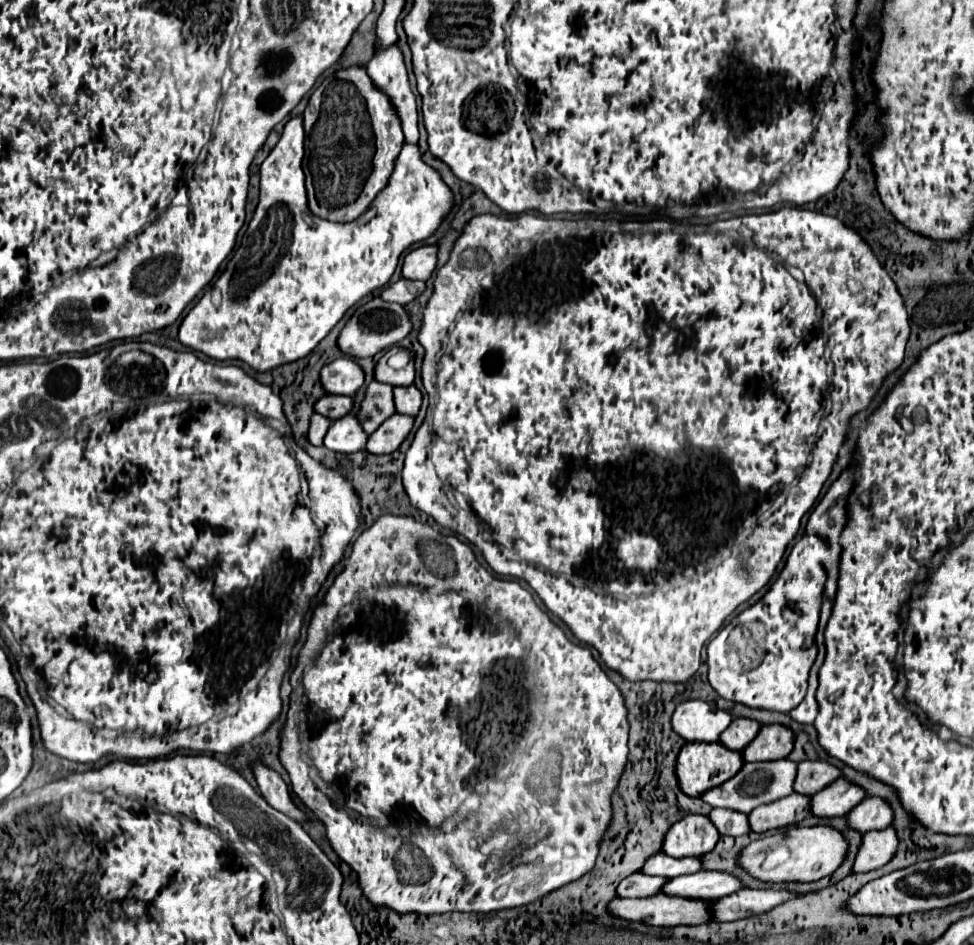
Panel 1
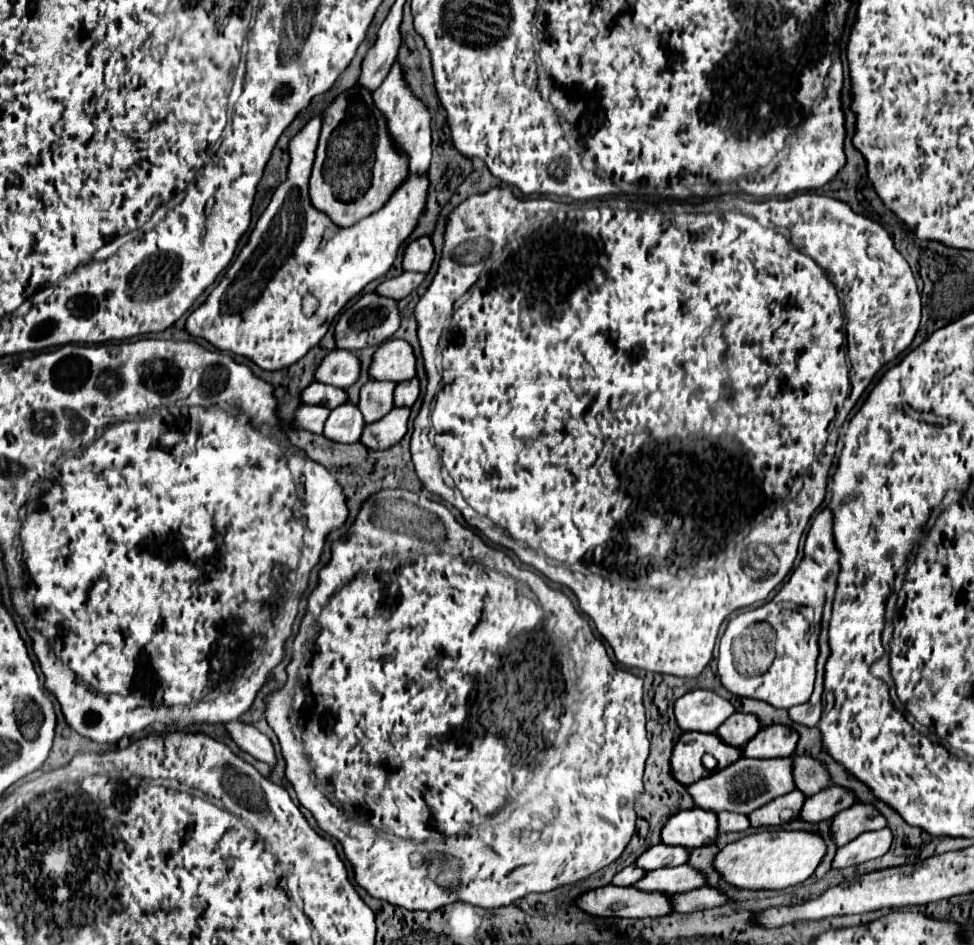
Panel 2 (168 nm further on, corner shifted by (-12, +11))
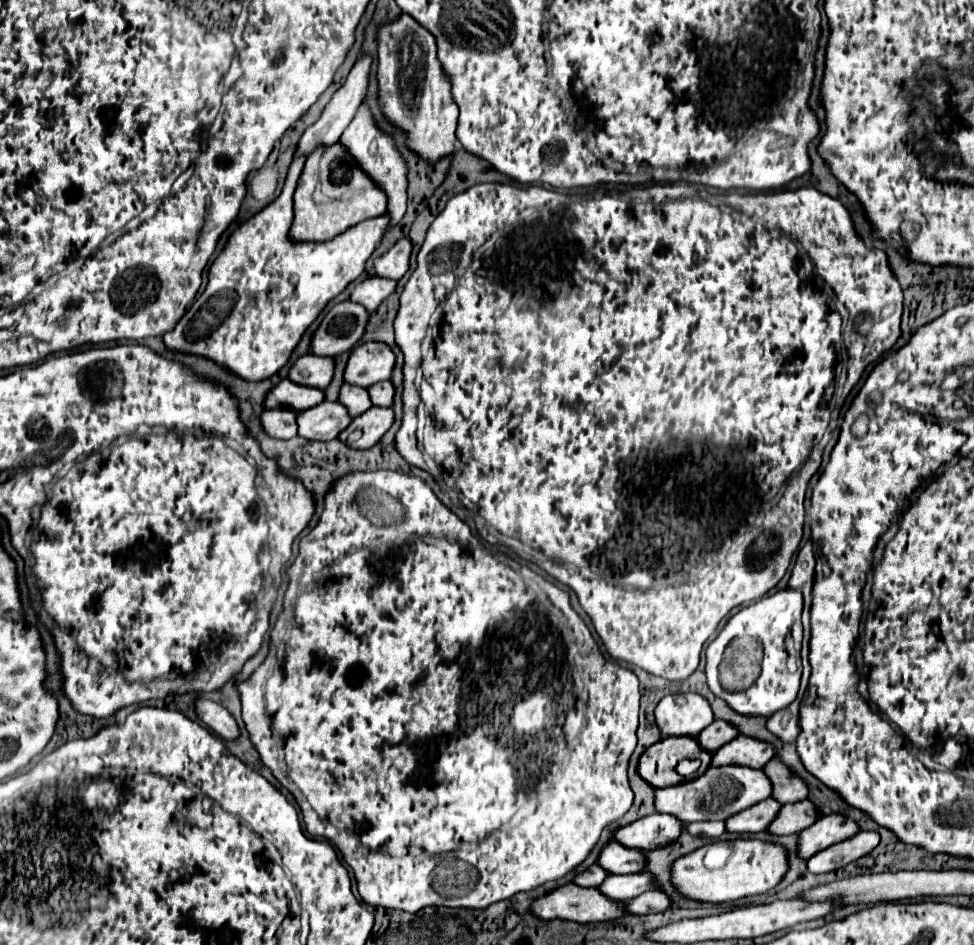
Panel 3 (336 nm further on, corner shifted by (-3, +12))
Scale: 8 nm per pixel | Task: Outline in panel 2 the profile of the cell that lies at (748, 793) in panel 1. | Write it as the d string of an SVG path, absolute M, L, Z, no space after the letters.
M740 757L734 761L730 767L720 769L710 773L708 777L702 777L700 781L692 783L686 787L690 793L694 807L704 809L704 811L734 811L742 815L750 815L758 807L766 805L768 801L782 797L790 791L794 791L794 781L792 781L792 759L748 759Z

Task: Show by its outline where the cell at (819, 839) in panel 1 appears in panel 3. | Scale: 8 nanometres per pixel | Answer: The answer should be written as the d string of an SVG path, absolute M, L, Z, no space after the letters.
M747 838L747 840L735 840L735 856L721 868L721 870L709 870L703 864L703 856L705 856L705 846L681 856L671 870L671 880L675 884L675 888L693 900L701 900L701 902L731 902L731 900L739 900L745 896L755 896L755 894L763 894L771 888L775 888L783 876L789 870L789 858L787 858L787 848L783 848L781 844L773 844L767 840L755 840L755 838Z

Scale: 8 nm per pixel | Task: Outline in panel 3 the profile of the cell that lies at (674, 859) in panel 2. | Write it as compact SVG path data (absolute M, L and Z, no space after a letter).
M613 840L603 848L597 864L611 874L637 874L647 868L647 858L645 858L645 850L627 848Z

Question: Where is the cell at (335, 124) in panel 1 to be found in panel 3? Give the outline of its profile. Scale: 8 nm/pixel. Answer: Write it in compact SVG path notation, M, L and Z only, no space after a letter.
M335 142L333 146L319 146L307 156L295 190L295 220L291 236L295 240L325 242L361 220L381 216L385 210L385 192L367 176L367 172L363 172L363 168L359 168L357 160L341 142Z

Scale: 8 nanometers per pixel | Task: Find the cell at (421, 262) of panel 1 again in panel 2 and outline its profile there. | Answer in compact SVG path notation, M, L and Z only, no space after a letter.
M420 237L414 239L406 245L404 249L404 259L402 259L402 269L404 271L418 271L418 273L428 273L434 261L434 247L430 237Z

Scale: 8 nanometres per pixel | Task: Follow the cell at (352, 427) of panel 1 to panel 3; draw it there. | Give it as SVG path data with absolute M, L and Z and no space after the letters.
M325 400L323 404L317 404L315 408L303 410L297 416L299 424L299 436L307 440L333 440L351 424L351 416L347 408L339 402Z

